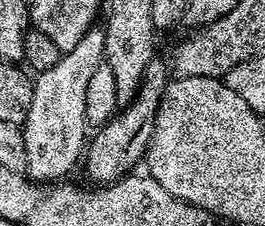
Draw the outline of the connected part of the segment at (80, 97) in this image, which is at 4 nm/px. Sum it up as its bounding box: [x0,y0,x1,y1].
[23,25,105,184]

